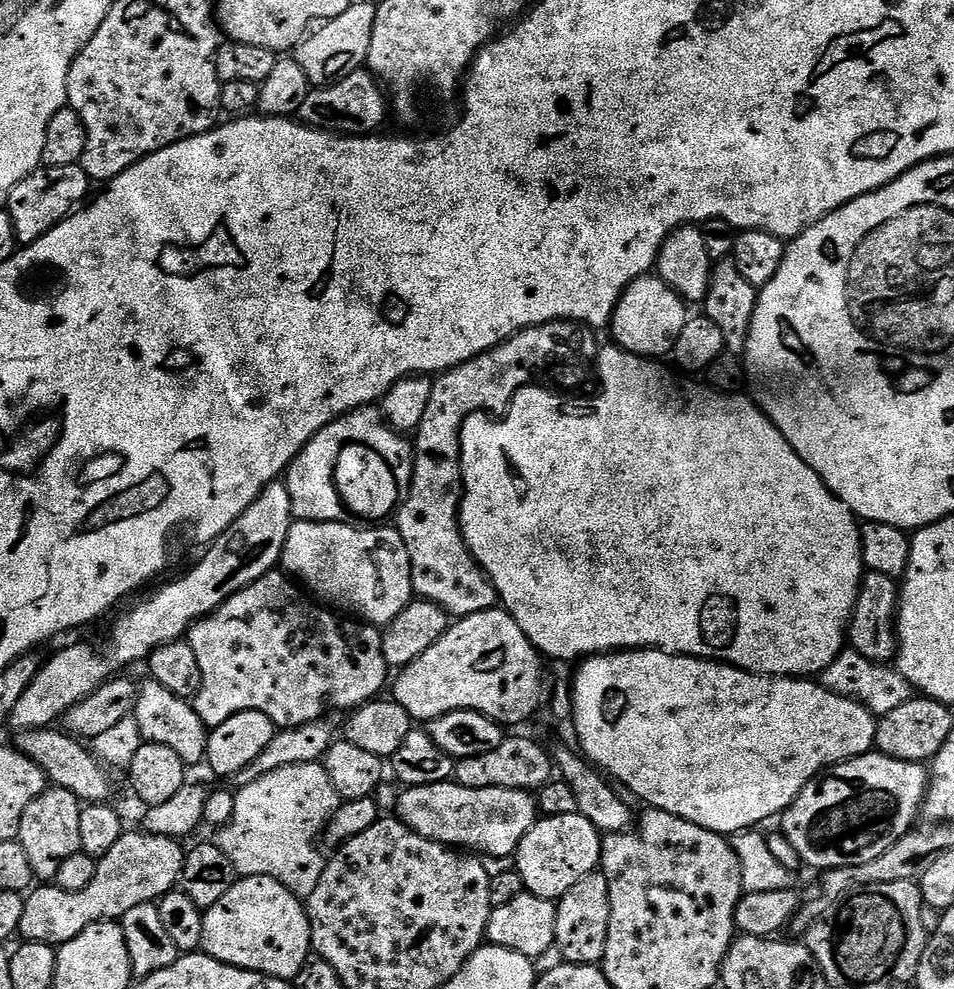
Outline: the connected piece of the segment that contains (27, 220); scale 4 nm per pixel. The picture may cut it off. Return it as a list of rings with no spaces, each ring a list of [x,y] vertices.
[[[79,164],[70,166],[41,166],[34,169],[10,194],[6,211],[10,214],[17,245],[32,244],[42,234],[54,230],[58,222],[72,215],[85,203],[90,181]]]

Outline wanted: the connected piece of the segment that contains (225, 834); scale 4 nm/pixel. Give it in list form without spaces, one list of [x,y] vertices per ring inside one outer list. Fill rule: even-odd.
[[[323,763],[282,766],[282,770],[239,789],[235,798],[234,814],[215,833],[214,843],[230,858],[237,877],[265,876],[274,878],[295,896],[307,898],[314,894],[326,863],[318,841],[342,803]]]

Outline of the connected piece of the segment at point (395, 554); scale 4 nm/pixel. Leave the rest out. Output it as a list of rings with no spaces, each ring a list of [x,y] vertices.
[[[296,520],[286,534],[282,568],[317,601],[365,624],[387,626],[414,599],[410,554],[406,554],[400,533],[392,526]]]

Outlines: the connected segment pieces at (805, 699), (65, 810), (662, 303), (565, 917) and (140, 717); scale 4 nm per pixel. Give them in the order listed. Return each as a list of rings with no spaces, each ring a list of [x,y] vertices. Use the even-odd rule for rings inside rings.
[[[656,648],[605,652],[599,656],[587,657],[579,667],[571,677],[570,685],[570,720],[571,723],[576,723],[576,736],[580,739],[579,751],[617,785],[625,784],[638,799],[645,800],[648,808],[669,812],[686,822],[694,822],[706,830],[718,832],[725,838],[737,832],[755,829],[760,826],[756,824],[770,819],[771,816],[779,817],[792,805],[794,798],[802,794],[805,786],[824,769],[833,768],[843,760],[853,760],[855,756],[864,756],[873,751],[876,743],[877,717],[872,715],[871,710],[850,698],[830,694],[830,690],[826,690],[812,678],[759,676],[756,672],[744,672],[733,664],[719,660],[702,660],[699,656],[675,656],[673,652],[659,652]]]
[[[55,786],[49,787],[30,806],[26,806],[26,814],[22,814],[20,823],[20,845],[26,850],[26,858],[30,858],[32,875],[37,881],[55,881],[58,866],[70,854],[80,851],[81,832],[78,830],[78,818],[82,802],[70,790],[62,790]]]
[[[655,274],[640,276],[630,282],[628,289],[617,302],[612,315],[610,333],[615,347],[625,352],[633,352],[635,356],[664,358],[671,353],[674,342],[678,342],[678,334],[682,334],[682,326],[686,326],[690,315],[689,305],[678,293]]]
[[[597,870],[586,874],[586,878],[581,878],[579,882],[574,882],[562,898],[555,901],[556,917],[554,918],[554,945],[555,955],[560,955],[559,959],[566,964],[595,964],[599,965],[606,954],[606,938],[610,930],[610,886],[604,873]]]
[[[145,679],[145,684],[139,685],[136,693],[134,721],[136,728],[144,735],[143,739],[150,744],[161,744],[182,758],[186,766],[192,766],[205,759],[208,755],[209,729],[198,718],[195,707],[189,701],[178,698],[178,694],[170,694],[166,686],[157,680]]]

